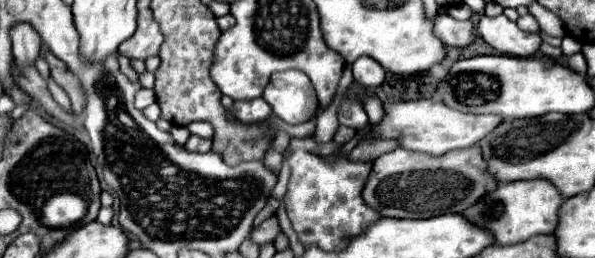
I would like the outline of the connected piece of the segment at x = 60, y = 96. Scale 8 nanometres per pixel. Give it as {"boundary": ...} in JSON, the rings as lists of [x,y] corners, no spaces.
{"boundary":[[[50,77],[48,79],[48,89],[50,89],[50,93],[52,93],[52,97],[66,109],[66,111],[70,111],[70,99],[68,99],[68,95],[66,95],[66,91],[62,91],[60,87],[58,87],[58,83],[54,83],[54,79]]]}

